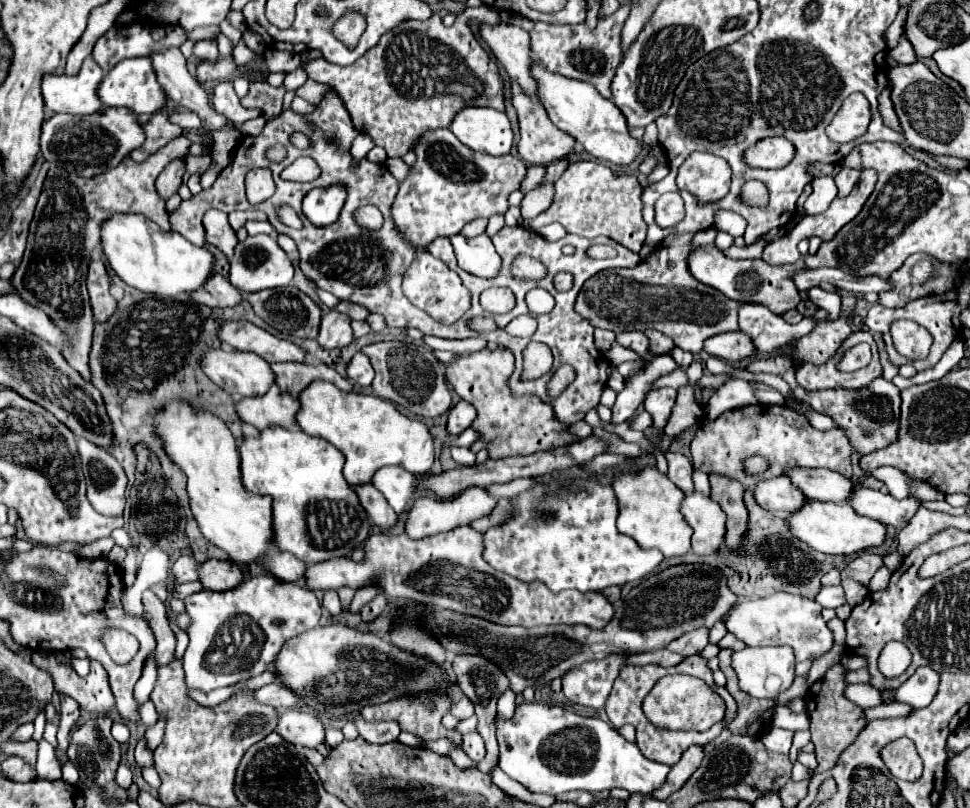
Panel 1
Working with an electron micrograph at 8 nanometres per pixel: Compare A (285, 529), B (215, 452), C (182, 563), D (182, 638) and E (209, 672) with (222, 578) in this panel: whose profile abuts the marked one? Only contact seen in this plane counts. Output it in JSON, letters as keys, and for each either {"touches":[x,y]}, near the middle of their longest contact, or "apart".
{"A":"apart","B":{"touches":[231,560]},"C":{"touches":[198,571]},"D":"apart","E":{"touches":[224,589]}}

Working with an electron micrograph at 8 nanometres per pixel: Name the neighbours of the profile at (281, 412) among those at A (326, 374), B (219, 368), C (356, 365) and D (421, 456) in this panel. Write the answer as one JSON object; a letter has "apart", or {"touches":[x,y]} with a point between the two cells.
{"A":{"touches":[285,391]},"B":{"touches":[256,396]},"C":"apart","D":{"touches":[298,411]}}

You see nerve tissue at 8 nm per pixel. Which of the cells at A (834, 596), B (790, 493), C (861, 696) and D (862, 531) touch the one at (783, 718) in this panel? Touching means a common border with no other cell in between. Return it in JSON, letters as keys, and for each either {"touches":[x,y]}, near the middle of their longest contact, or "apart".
{"A":"apart","B":"apart","C":"apart","D":"apart"}

